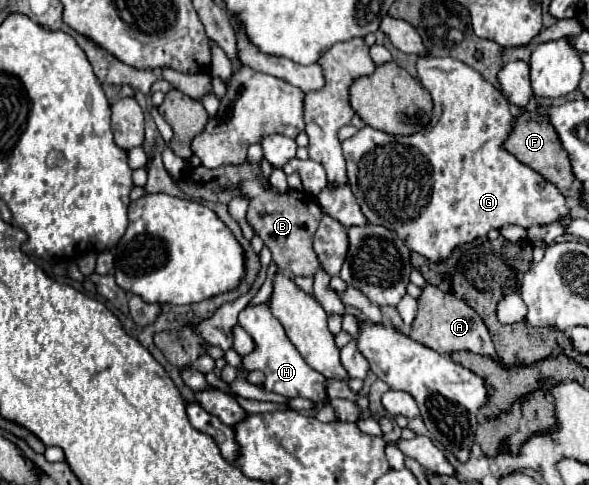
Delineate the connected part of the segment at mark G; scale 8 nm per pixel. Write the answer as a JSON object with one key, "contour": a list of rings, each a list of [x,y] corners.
{"contour":[[[423,57],[417,63],[417,73],[421,85],[433,89],[433,117],[423,131],[413,135],[389,135],[365,125],[357,135],[343,141],[347,179],[367,221],[399,233],[411,251],[439,263],[445,261],[457,245],[483,237],[491,229],[501,229],[509,223],[519,227],[549,225],[569,215],[567,199],[553,183],[501,149],[507,133],[511,133],[515,115],[499,89],[487,83],[481,73],[451,57]]]}

